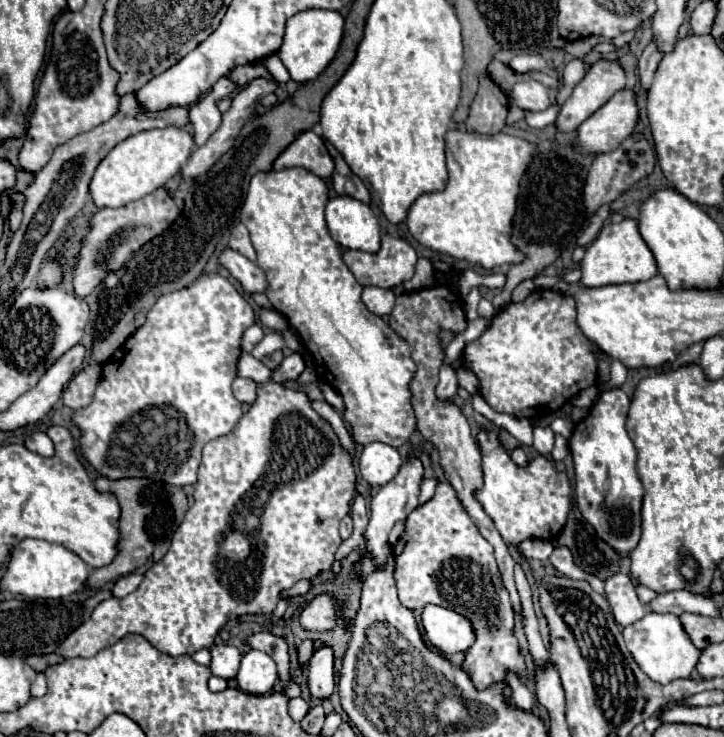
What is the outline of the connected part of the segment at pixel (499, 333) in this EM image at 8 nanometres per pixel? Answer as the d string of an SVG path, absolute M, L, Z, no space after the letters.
M533 290L527 300L509 304L493 320L491 326L463 350L463 366L473 370L481 382L481 396L495 412L521 418L541 418L569 402L577 390L589 388L597 380L597 362L593 356L593 344L581 334L575 324L575 300L573 296L555 290Z

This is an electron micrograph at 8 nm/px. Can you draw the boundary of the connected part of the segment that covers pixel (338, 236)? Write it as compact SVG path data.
M335 196L325 208L327 228L337 244L343 248L377 252L379 250L379 222L373 210L351 196Z

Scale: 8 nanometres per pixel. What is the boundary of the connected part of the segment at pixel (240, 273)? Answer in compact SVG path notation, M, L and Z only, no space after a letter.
M229 246L223 248L219 262L221 262L223 268L227 268L231 272L233 278L237 278L241 282L241 286L247 292L265 292L265 288L267 288L265 274L261 272L261 268L257 268L255 262L247 260L245 256L231 250Z

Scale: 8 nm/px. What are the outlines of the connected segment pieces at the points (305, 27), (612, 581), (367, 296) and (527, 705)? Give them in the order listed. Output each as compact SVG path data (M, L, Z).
M305 10L297 12L287 20L287 30L281 48L277 50L277 56L285 64L291 78L299 84L317 78L329 62L335 58L335 52L339 48L343 34L343 16L335 10Z
M615 574L607 580L607 600L621 626L633 624L647 614L647 608L637 598L635 582L627 574Z
M365 286L363 302L369 308L369 312L373 312L377 316L387 316L395 306L395 294L393 294L393 290Z
M509 676L509 684L513 684L513 702L519 706L519 710L529 712L533 708L531 692L515 676Z

